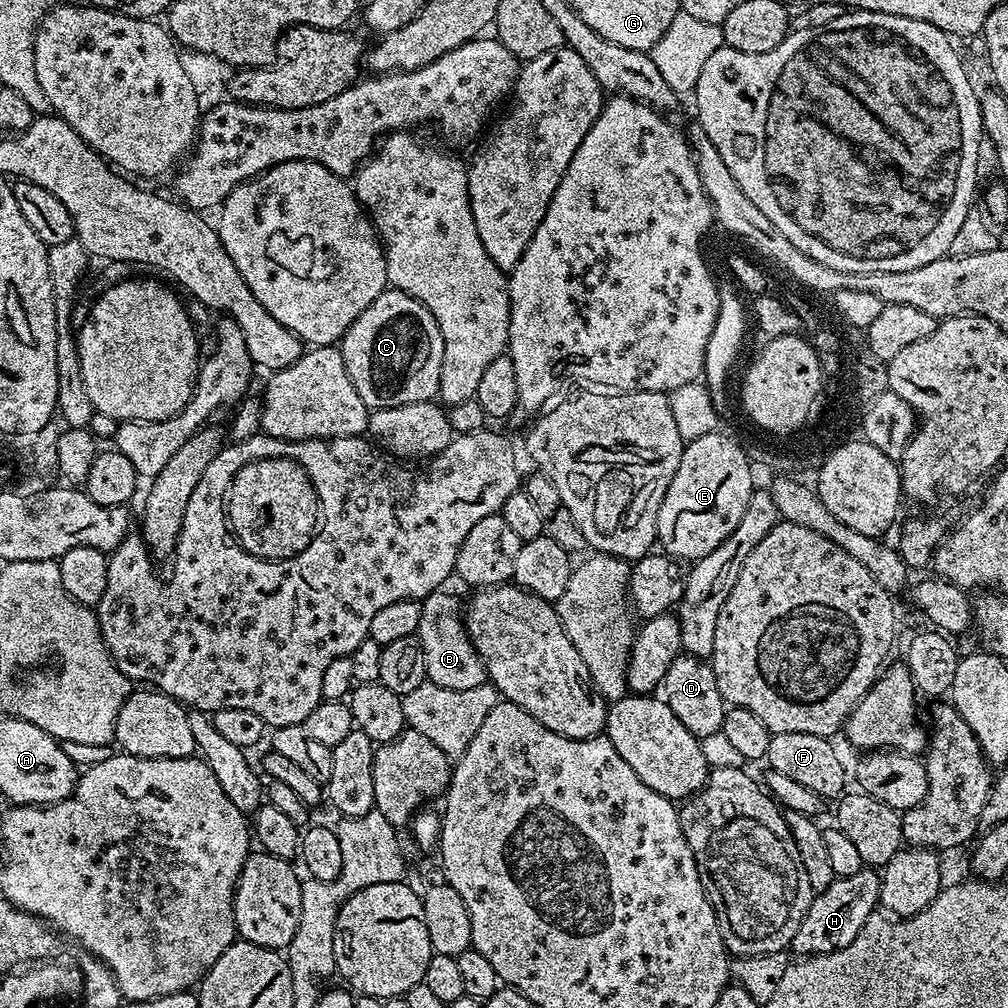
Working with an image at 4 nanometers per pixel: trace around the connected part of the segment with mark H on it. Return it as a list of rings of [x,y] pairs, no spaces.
[[[865,866],[862,870],[858,870],[858,874],[839,877],[830,886],[826,886],[826,890],[813,895],[810,906],[802,918],[802,926],[792,939],[791,951],[796,951],[797,957],[807,958],[830,954],[834,950],[842,950],[846,946],[850,946],[850,942],[854,942],[854,938],[858,938],[858,930],[862,930],[862,926],[866,926],[866,918],[870,918],[873,912],[877,911],[879,903],[880,872],[875,867]]]

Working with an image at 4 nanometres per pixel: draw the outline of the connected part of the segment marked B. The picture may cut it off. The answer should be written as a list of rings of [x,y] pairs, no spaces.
[[[437,590],[422,601],[422,622],[418,622],[416,636],[422,646],[426,662],[427,683],[446,686],[446,690],[471,690],[488,680],[488,671],[468,637],[468,626],[462,604],[448,590]]]

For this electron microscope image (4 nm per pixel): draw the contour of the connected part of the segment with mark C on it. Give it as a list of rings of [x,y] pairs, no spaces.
[[[385,290],[378,298],[374,298],[374,302],[370,302],[370,306],[366,306],[366,310],[362,310],[360,317],[344,331],[339,349],[341,354],[344,355],[346,370],[354,382],[354,386],[358,390],[362,402],[368,405],[369,409],[375,410],[378,408],[389,408],[390,406],[406,406],[410,402],[432,400],[440,391],[440,367],[442,366],[442,350],[444,349],[442,334],[438,330],[436,319],[430,314],[430,310],[422,301],[415,300],[410,294],[395,290]]]

